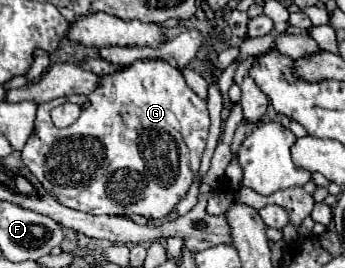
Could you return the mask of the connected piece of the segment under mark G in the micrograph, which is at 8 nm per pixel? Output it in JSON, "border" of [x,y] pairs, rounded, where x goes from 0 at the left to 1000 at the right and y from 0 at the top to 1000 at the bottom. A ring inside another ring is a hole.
{"border":[[[403,220],[403,228],[386,228],[380,243],[368,243],[362,257],[339,265],[339,272],[299,272],[293,280],[293,310],[258,347],[258,354],[200,354],[200,362],[171,362],[171,369],[154,369],[154,377],[136,377],[136,384],[119,384],[107,399],[107,444],[101,444],[101,481],[84,511],[84,526],[72,534],[67,563],[61,563],[61,601],[78,616],[78,631],[113,668],[113,683],[125,690],[125,705],[136,720],[148,720],[177,765],[188,772],[206,772],[206,780],[223,780],[223,787],[246,787],[246,795],[264,795],[264,802],[414,802],[426,817],[478,817],[501,780],[507,765],[542,728],[548,698],[559,690],[559,631],[554,631],[554,586],[583,586],[583,571],[594,563],[594,526],[600,526],[600,489],[606,489],[606,422],[600,422],[600,384],[588,369],[577,369],[536,310],[530,280],[519,257],[496,250],[484,228],[472,220]],[[177,384],[217,384],[235,399],[235,429],[229,444],[188,474],[188,481],[171,481],[154,466],[142,422],[154,399],[177,392]]]}

